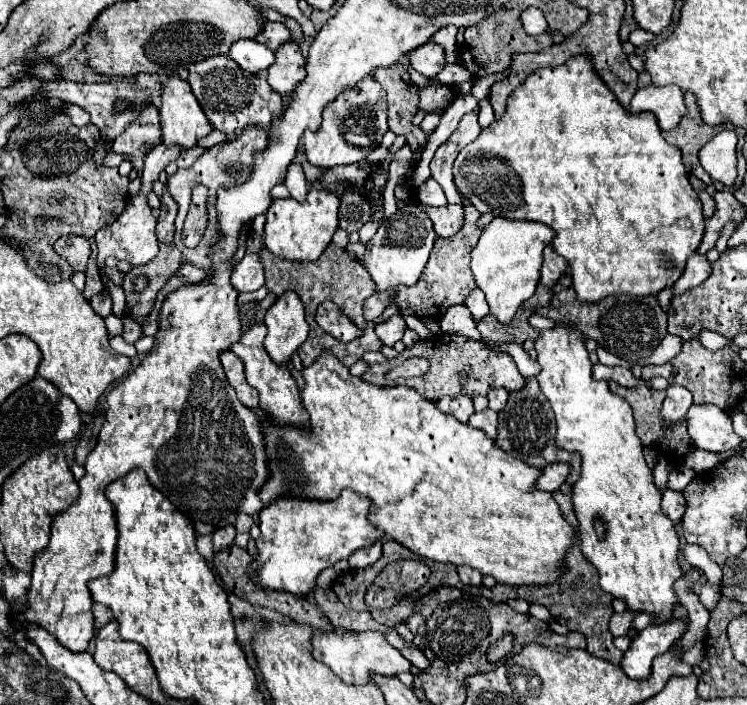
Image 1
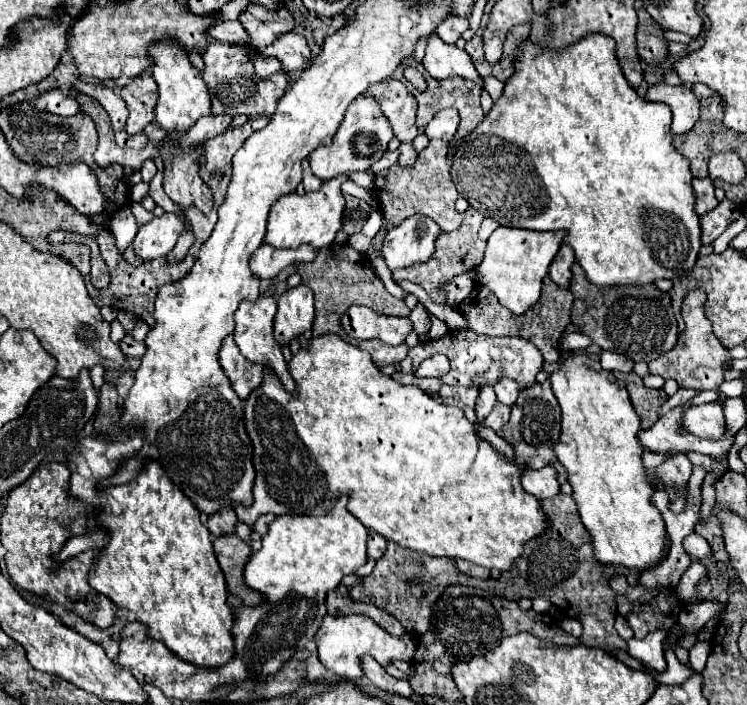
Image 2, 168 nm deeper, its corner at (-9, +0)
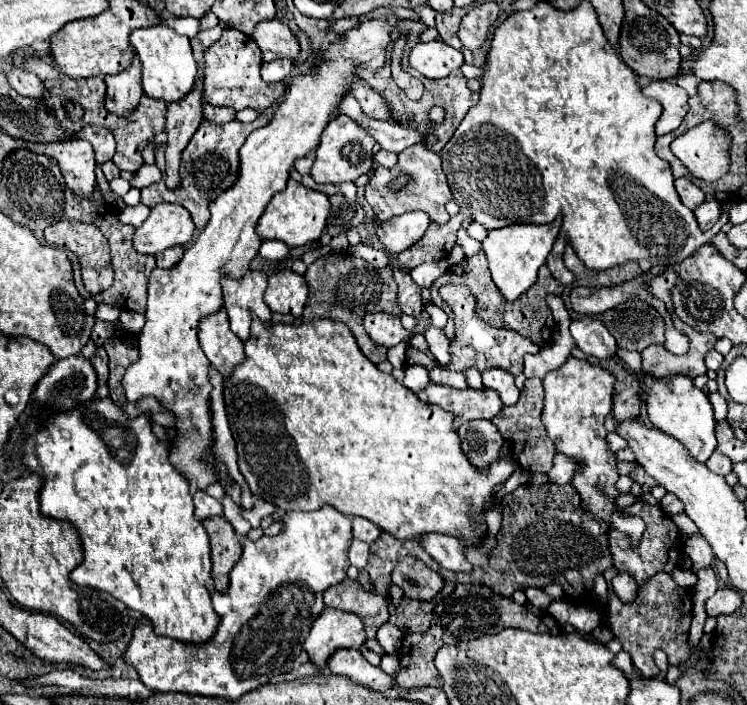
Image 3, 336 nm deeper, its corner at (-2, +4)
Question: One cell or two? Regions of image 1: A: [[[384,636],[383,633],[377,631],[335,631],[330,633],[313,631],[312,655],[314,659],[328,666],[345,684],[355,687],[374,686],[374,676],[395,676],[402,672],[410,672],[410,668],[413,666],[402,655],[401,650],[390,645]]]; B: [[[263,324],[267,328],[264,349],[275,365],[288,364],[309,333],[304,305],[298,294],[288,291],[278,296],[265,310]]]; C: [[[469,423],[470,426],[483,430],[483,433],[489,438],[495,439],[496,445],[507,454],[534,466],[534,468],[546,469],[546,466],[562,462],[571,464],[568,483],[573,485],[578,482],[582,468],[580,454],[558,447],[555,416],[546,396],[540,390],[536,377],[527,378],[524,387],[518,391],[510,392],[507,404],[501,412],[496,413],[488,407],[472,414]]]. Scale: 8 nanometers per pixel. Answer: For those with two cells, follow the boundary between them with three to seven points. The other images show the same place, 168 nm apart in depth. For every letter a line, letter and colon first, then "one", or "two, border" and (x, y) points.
A: one
B: one
C: two, border (499, 413), (497, 435), (495, 438)

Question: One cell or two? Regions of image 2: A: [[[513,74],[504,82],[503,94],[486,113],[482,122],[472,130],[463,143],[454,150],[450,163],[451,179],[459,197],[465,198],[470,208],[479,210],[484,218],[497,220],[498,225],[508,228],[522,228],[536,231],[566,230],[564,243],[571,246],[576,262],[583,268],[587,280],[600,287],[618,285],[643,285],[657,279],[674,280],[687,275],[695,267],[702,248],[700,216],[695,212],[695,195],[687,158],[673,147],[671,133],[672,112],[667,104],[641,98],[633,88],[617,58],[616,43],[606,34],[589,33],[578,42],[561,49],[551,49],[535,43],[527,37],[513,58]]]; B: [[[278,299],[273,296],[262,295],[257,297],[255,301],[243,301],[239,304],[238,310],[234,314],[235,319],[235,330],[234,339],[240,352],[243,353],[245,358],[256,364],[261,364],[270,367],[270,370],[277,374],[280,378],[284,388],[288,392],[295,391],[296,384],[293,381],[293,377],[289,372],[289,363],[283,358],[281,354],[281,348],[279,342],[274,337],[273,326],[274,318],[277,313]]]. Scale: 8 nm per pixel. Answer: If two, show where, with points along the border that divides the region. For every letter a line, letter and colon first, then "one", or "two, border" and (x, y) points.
A: one
B: one

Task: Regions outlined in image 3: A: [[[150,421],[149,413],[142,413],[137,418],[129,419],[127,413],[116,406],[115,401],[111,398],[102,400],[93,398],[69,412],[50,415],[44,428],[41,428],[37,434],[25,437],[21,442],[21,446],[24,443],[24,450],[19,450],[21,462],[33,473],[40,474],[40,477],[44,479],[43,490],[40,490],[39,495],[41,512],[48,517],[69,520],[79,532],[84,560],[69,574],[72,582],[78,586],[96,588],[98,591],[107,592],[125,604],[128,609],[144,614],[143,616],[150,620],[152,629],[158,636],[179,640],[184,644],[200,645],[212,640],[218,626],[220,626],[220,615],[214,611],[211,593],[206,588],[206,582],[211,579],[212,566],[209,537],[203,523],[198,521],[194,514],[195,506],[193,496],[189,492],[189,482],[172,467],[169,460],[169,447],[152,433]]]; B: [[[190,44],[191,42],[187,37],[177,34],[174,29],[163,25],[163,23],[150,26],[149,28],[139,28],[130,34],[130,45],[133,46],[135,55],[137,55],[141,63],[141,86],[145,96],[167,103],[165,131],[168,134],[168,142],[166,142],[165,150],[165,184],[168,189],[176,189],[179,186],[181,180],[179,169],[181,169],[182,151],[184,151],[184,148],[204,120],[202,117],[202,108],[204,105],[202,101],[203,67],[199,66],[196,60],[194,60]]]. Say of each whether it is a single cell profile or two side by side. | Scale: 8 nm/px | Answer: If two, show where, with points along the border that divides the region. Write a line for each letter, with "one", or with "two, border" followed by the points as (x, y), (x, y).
A: one
B: two, border (200, 66), (191, 89), (179, 100), (167, 103)

